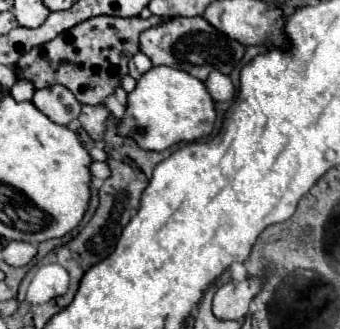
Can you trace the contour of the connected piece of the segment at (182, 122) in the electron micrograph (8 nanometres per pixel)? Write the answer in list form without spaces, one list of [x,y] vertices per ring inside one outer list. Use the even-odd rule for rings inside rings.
[[[170,66],[150,68],[136,80],[136,88],[128,94],[124,116],[118,120],[118,136],[134,140],[142,150],[166,150],[178,142],[194,142],[208,136],[214,128],[214,100],[206,92],[204,82]]]

